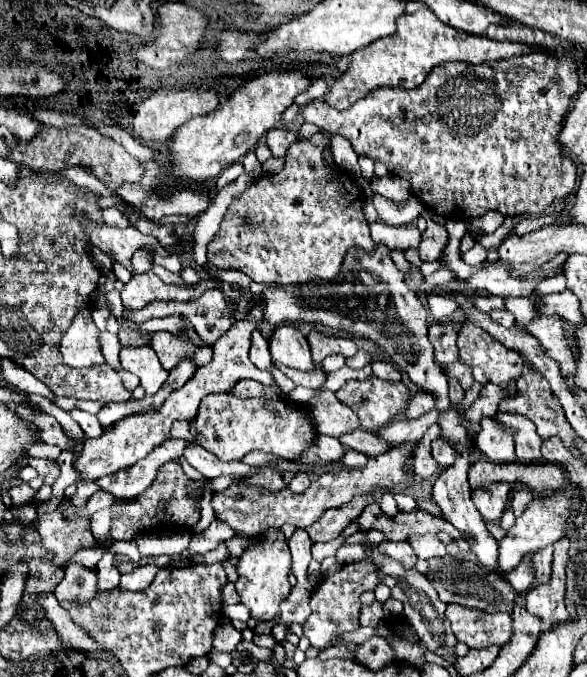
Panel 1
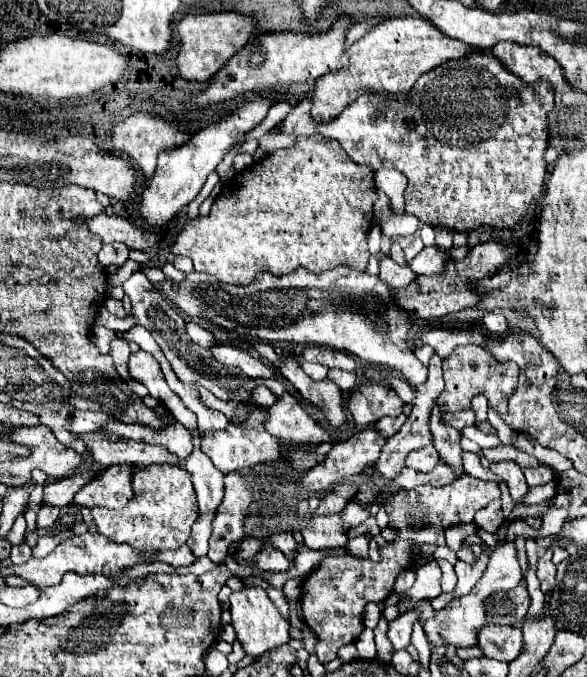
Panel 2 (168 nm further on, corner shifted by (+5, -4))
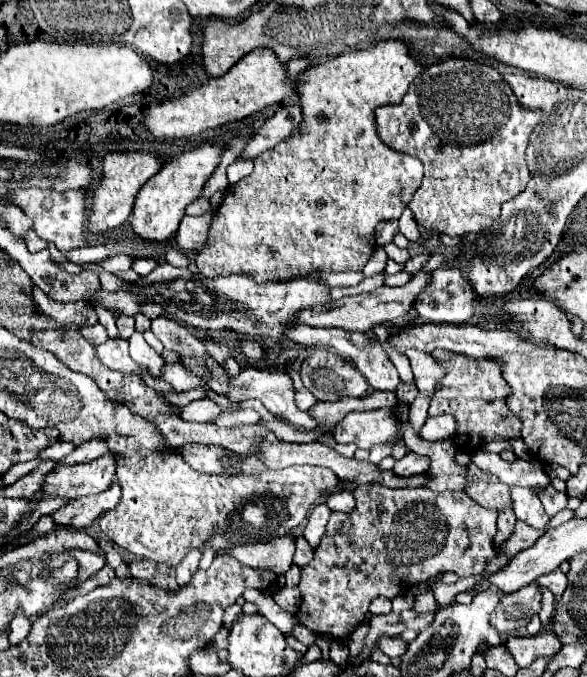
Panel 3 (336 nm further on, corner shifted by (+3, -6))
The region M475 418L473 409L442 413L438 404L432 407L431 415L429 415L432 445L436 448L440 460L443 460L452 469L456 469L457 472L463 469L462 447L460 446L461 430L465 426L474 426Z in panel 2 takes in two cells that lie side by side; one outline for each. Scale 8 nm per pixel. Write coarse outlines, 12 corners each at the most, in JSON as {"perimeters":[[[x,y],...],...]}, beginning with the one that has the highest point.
{"perimeters":[[[438,404],[429,415],[432,445],[440,460],[463,469],[462,433],[442,421]],[[473,409],[442,413],[442,421],[454,430],[475,425]]]}

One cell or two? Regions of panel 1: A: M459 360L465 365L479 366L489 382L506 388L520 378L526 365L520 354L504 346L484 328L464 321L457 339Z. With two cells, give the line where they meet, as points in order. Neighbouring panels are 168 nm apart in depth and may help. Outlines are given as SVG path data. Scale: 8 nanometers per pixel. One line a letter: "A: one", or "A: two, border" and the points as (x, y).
A: one

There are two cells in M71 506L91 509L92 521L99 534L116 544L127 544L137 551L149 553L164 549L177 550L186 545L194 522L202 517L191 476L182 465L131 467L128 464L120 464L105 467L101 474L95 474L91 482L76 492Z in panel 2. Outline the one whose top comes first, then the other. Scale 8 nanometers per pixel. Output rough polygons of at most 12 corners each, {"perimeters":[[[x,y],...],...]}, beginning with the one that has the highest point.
{"perimeters":[[[128,464],[105,467],[71,506],[114,510],[133,495]],[[182,465],[134,467],[96,531],[137,551],[186,545],[202,517]]]}

